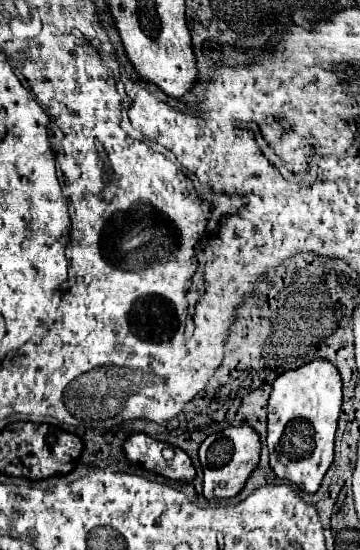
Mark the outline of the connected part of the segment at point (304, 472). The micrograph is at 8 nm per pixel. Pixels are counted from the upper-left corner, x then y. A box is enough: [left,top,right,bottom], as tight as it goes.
[268,359,342,493]

